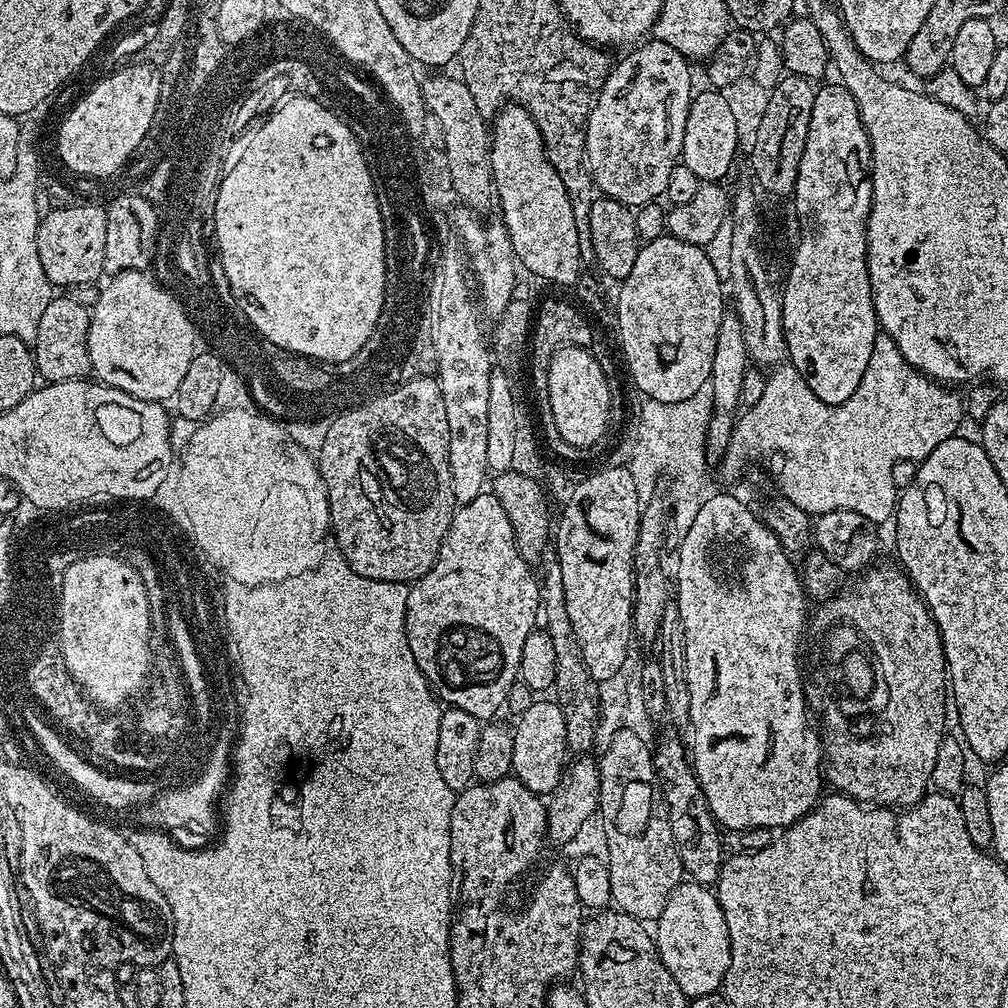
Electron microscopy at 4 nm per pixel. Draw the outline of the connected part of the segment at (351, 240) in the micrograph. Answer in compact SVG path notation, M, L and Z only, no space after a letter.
M296 94L296 104L288 104L284 112L276 112L276 120L268 120L268 128L260 128L260 136L256 136L256 140L252 140L252 148L248 148L248 157L240 163L236 172L232 172L232 176L228 176L228 184L220 184L214 215L215 247L236 299L236 307L244 311L252 327L262 330L270 342L311 360L332 363L354 357L366 345L382 314L384 295L387 293L386 250L383 246L383 220L377 189L359 140L343 117L321 102L299 94Z

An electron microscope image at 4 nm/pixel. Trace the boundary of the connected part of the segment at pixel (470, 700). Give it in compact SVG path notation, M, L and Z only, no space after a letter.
M486 490L474 502L466 502L459 505L453 511L452 521L448 527L446 538L440 547L438 558L429 572L421 580L415 581L409 587L406 598L406 638L410 646L410 654L414 654L414 662L422 670L422 674L432 685L433 692L445 705L466 710L466 714L474 714L474 718L481 722L488 722L493 719L496 711L505 707L510 686L520 675L520 659L522 658L522 646L526 642L526 634L530 634L533 628L537 627L538 617L541 615L540 607L540 586L541 581L531 572L530 564L524 560L522 554L516 549L514 530L511 528L510 518L503 510L501 502L491 491Z

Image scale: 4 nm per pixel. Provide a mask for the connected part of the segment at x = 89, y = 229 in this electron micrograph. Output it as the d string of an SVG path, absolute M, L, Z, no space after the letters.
M72 204L69 208L56 208L53 212L45 211L40 218L38 226L38 256L42 258L42 268L46 270L46 278L60 290L76 290L81 285L90 284L99 281L99 276L104 272L104 259L106 258L106 211L103 207L100 208L96 204Z

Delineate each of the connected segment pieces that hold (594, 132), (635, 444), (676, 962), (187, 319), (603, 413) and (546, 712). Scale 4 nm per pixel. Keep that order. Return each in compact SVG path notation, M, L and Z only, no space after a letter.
M652 38L621 56L624 57L617 64L615 61L611 65L588 116L586 158L595 191L635 210L664 196L670 170L674 170L680 160L682 134L686 134L686 118L690 114L694 87L688 57L674 50L674 46L666 46L666 42Z
M636 390L633 391L632 401L629 402L628 408L628 425L625 426L624 430L619 433L618 438L624 442L624 460L628 460L628 464L632 464L632 473L630 473L630 478L634 478L634 486L638 490L638 498L640 499L641 505L647 505L651 503L652 500L657 499L658 492L656 492L656 487L660 484L660 479L663 476L672 476L672 492L676 495L676 508L674 504L674 511L670 516L670 532L674 534L673 537L677 541L682 538L686 538L686 530L690 530L690 525L694 522L694 514L698 514L702 503L702 495L700 496L700 487L704 484L704 467L710 464L707 456L705 456L704 451L706 450L706 438L708 437L708 424L711 423L712 419L708 416L708 412L696 412L696 408L688 408L688 404L682 404L681 402L658 402L658 398L650 398L650 394Z
M685 882L677 886L666 902L666 910L662 910L660 917L654 921L654 939L666 970L674 974L674 982L682 986L688 997L721 991L730 966L730 930L726 930L722 906L716 901L716 893L711 887L695 882Z
M147 271L143 272L120 272L116 276L111 277L101 287L101 297L98 298L96 305L90 308L90 319L88 322L88 349L90 350L90 362L92 363L92 372L95 379L101 384L109 384L111 388L122 390L126 394L130 394L134 398L142 398L143 400L155 400L157 402L168 402L175 397L176 392L182 386L182 378L186 378L186 370L190 370L190 362L195 358L198 351L198 340L180 340L184 336L184 326L191 326L192 318L188 309L182 305L172 292L157 282Z
M588 348L557 350L548 367L548 397L558 434L562 434L570 446L592 450L607 434L612 420L612 388L603 366L590 353Z
M533 699L530 710L522 714L514 724L514 762L511 775L522 782L531 792L550 794L558 786L560 774L566 767L564 755L570 749L566 742L566 718L555 699Z

